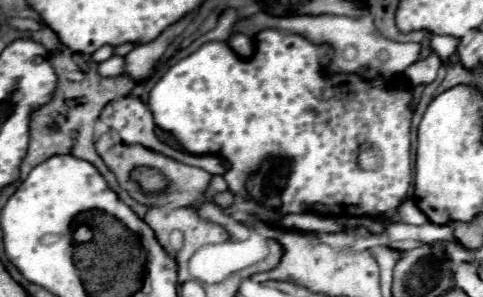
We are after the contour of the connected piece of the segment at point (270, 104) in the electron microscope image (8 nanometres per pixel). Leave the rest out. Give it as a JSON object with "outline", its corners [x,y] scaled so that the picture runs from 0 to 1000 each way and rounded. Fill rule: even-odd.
{"outline":[[[547,98],[538,111],[526,118],[526,178],[518,199],[497,199],[497,185],[489,185],[472,145],[464,138],[435,138],[422,145],[410,172],[402,172],[398,185],[381,192],[377,205],[369,205],[364,219],[356,219],[344,253],[315,293],[311,327],[306,327],[306,360],[319,387],[319,414],[323,428],[331,428],[335,441],[356,448],[369,481],[402,522],[451,522],[468,542],[468,582],[464,582],[464,609],[472,616],[472,636],[501,663],[501,670],[522,670],[513,636],[509,636],[509,609],[518,603],[522,582],[530,582],[538,569],[538,556],[559,535],[559,529],[576,529],[596,542],[596,596],[592,596],[592,623],[580,650],[584,663],[584,690],[576,697],[576,717],[596,724],[596,717],[658,717],[671,731],[770,731],[770,737],[803,737],[803,744],[828,744],[824,724],[824,697],[841,677],[845,663],[845,636],[849,636],[849,603],[853,603],[853,562],[849,562],[849,414],[853,414],[853,300],[841,286],[841,273],[832,259],[820,266],[795,266],[791,253],[778,259],[754,259],[745,246],[683,246],[679,219],[687,205],[687,158],[683,152],[654,152],[646,138],[638,138],[625,118],[584,118],[571,98]],[[745,475],[766,475],[791,522],[791,562],[778,582],[745,582],[741,556],[737,556],[737,488],[745,488]]]}

